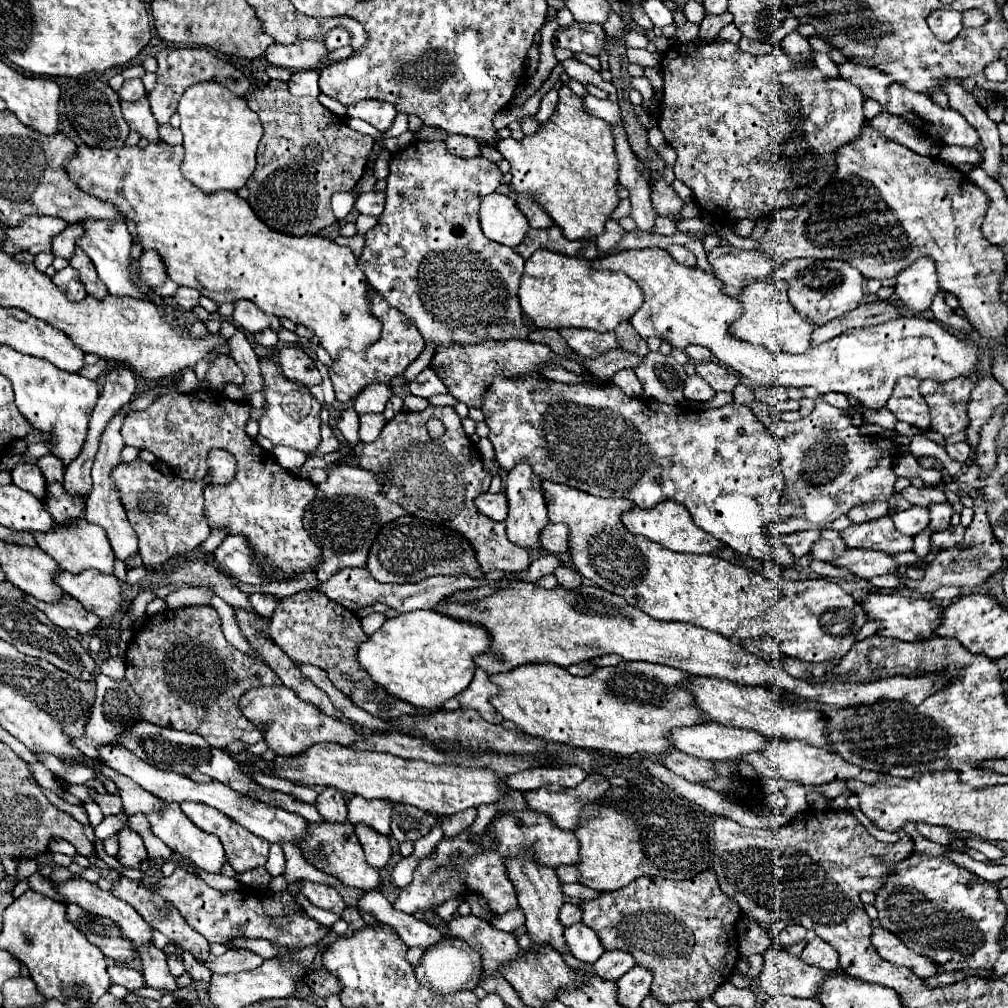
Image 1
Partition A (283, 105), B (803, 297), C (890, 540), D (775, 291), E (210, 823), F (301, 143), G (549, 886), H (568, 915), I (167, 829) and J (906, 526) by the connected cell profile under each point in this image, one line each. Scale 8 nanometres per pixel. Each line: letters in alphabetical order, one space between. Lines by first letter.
A F
B
C
D
E
G
H
I
J

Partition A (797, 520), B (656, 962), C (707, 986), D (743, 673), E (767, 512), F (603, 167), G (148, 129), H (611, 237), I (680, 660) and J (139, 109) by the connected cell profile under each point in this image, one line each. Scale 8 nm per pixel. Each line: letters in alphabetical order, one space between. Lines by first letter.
A
B C
D I
E
F
G J
H

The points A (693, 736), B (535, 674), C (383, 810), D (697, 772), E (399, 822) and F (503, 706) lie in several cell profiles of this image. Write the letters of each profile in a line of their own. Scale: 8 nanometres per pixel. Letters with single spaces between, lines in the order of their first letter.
A
B F
C
D
E

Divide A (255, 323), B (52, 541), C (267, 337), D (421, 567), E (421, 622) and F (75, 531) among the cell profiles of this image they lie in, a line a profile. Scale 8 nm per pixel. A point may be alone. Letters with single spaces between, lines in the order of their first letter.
A
B F
C
D
E

